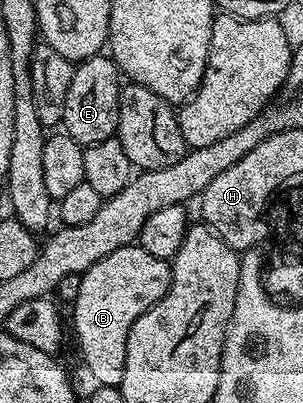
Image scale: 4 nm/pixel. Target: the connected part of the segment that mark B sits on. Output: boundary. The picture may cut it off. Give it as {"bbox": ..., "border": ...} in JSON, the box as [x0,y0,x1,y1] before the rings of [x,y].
{"bbox":[73,245,171,387],"border":[[[138,245],[122,247],[115,253],[109,253],[101,261],[94,263],[88,271],[84,271],[81,289],[73,302],[75,308],[75,339],[79,342],[79,355],[87,366],[87,371],[101,387],[118,387],[125,377],[125,345],[129,341],[129,329],[133,329],[133,321],[148,311],[171,287],[170,262],[161,257],[153,257],[153,253],[145,253]]]}

